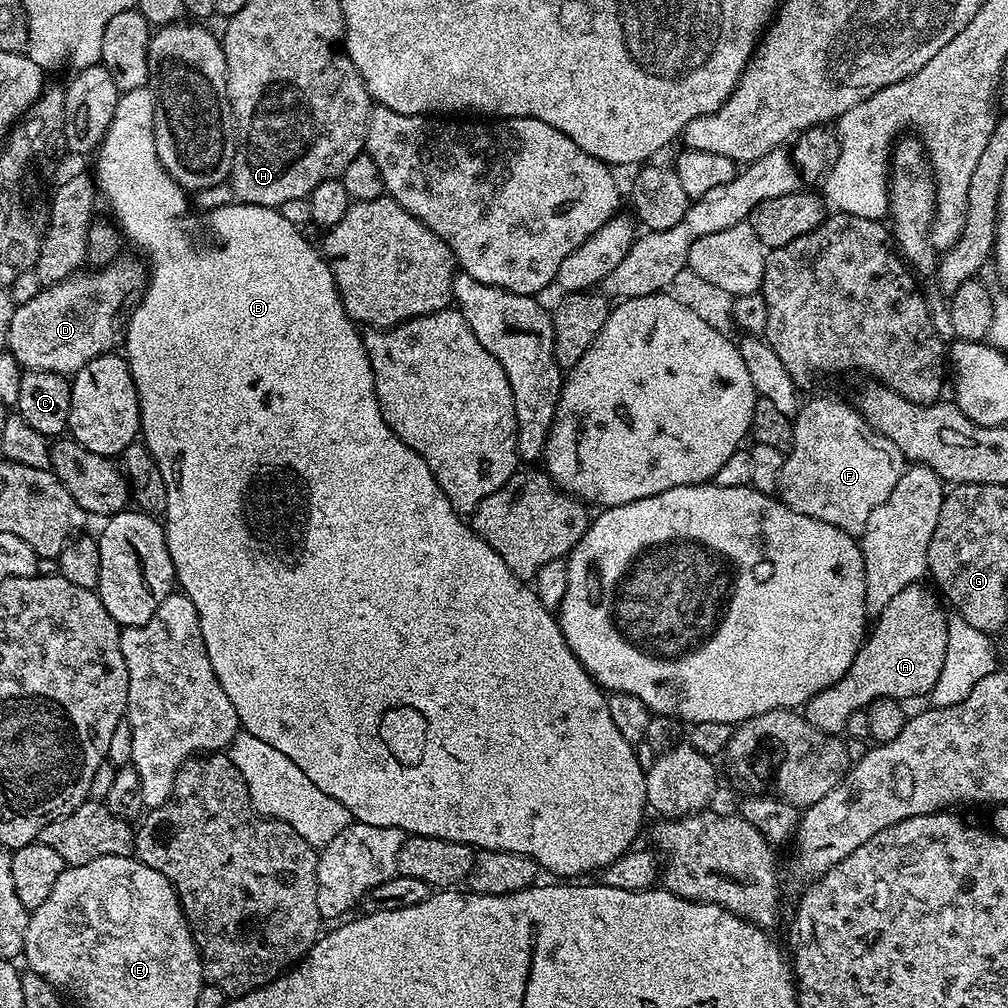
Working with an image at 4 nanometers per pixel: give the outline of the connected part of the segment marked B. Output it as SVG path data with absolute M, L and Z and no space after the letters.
M145 86L138 90L120 93L120 101L114 110L114 118L104 135L104 141L100 143L98 151L95 153L96 172L94 179L96 191L108 203L108 208L112 211L111 219L118 225L123 239L132 244L137 244L146 255L152 256L152 268L150 264L150 275L144 290L144 296L140 303L132 309L127 321L124 333L124 343L122 345L123 355L128 361L128 369L134 378L134 386L138 390L138 402L140 403L140 436L142 443L150 450L154 462L158 462L158 470L162 470L162 482L166 482L166 510L162 517L164 526L164 537L170 550L170 558L174 562L176 571L176 584L179 591L194 602L194 610L198 610L198 626L202 626L202 642L206 642L206 654L210 654L210 666L214 666L214 674L218 682L222 682L222 690L226 690L226 698L230 698L234 710L240 719L240 727L243 731L254 734L254 738L262 738L274 750L286 754L322 794L330 794L330 798L338 798L342 806L352 815L353 821L358 824L369 824L370 826L386 826L387 828L397 828L408 836L429 836L430 838L442 838L450 842L462 842L472 845L473 849L486 852L509 852L518 854L533 860L541 869L553 872L556 878L584 878L587 872L595 873L601 868L605 868L614 858L618 858L623 852L629 851L637 843L636 835L640 832L640 827L644 824L644 812L646 813L646 786L644 785L645 765L640 765L640 760L636 757L637 749L629 740L622 738L622 730L614 726L614 718L610 718L610 706L605 689L601 688L589 672L585 670L578 658L570 650L566 638L560 629L559 619L554 615L553 609L542 606L542 602L536 596L535 587L529 586L525 581L518 579L498 558L498 554L490 545L478 536L461 513L457 512L456 507L446 498L442 486L434 478L430 466L390 426L384 421L384 415L380 409L380 403L376 397L376 383L374 374L370 366L370 358L364 349L363 335L358 331L357 325L346 314L342 306L342 298L336 289L336 283L332 277L332 271L328 261L324 259L321 249L316 244L306 242L306 238L300 233L299 228L290 226L286 218L282 218L280 211L274 208L263 208L257 204L220 204L217 208L212 208L209 212L204 212L199 216L196 212L188 209L189 193L176 183L174 178L162 166L158 158L158 150L154 146L154 126L152 125L152 115L154 106L152 105L152 90Z

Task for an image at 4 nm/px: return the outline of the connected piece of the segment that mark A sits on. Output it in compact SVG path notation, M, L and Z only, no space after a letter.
M923 583L911 584L893 601L888 602L876 617L864 644L861 645L858 655L855 656L850 669L846 670L846 674L837 683L832 683L826 690L820 691L803 705L802 715L804 720L810 722L810 726L822 730L823 733L841 735L845 731L850 715L856 710L867 709L876 700L890 697L906 702L908 698L918 698L922 695L925 697L931 693L946 658L948 616L940 606L941 601L937 593L931 587L928 589L925 586L927 585Z

